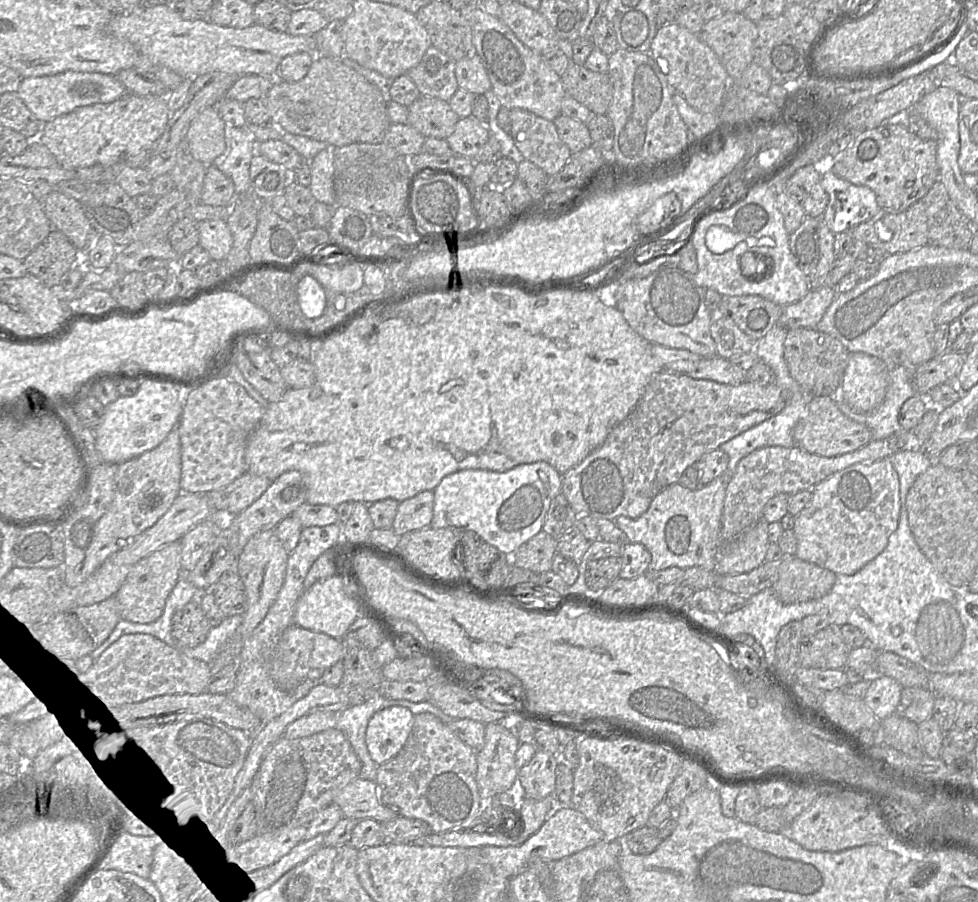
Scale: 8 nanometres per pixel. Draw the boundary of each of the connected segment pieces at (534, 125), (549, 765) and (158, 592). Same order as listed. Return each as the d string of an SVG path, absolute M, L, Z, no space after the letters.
M520 108L510 109L510 119L515 146L547 176L558 173L571 158L572 152L559 137L553 121Z
M537 751L530 762L518 771L526 797L541 800L555 792L556 768L559 754Z
M180 540L165 544L139 560L115 594L119 603L120 619L137 623L157 620L164 610L167 597L181 577Z

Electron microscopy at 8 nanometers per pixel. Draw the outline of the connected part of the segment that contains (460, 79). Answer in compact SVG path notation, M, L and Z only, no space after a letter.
M476 53L456 62L455 75L458 88L475 95L484 94L491 89L487 71Z

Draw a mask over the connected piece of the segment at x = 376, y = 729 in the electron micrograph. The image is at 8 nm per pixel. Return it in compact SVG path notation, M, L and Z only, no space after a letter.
M403 706L384 708L371 717L366 731L366 745L378 765L391 760L402 750L412 731L414 717Z

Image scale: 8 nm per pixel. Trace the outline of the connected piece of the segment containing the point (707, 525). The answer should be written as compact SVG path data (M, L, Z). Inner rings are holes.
M722 476L697 489L686 488L677 482L660 491L640 517L618 516L614 521L626 534L628 542L640 543L650 552L649 570L702 567L715 571L721 545L721 516L725 495L726 484Z

